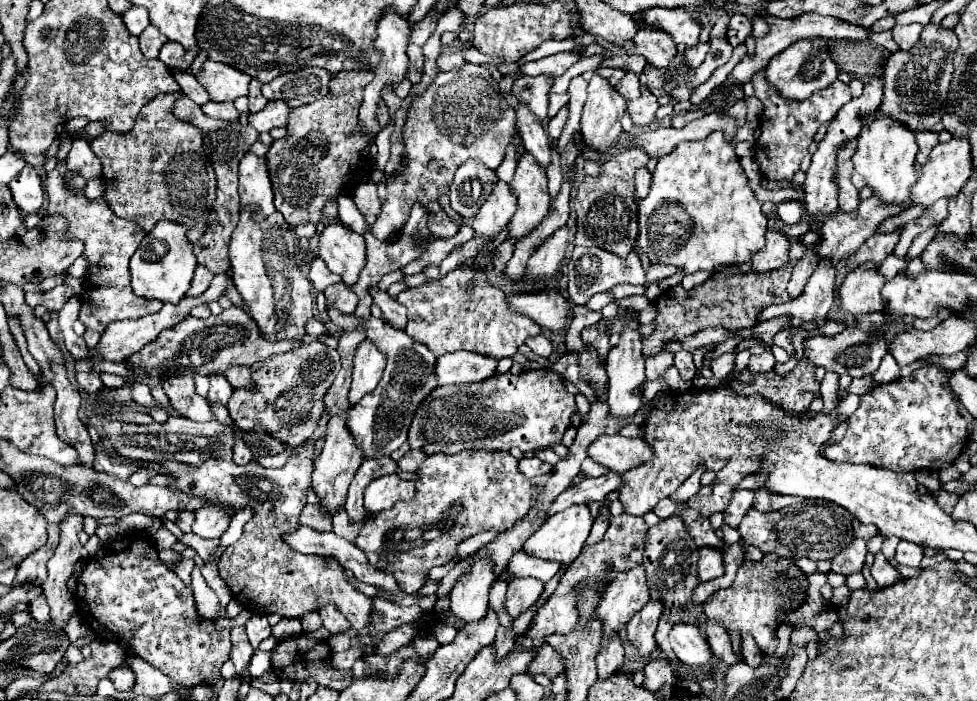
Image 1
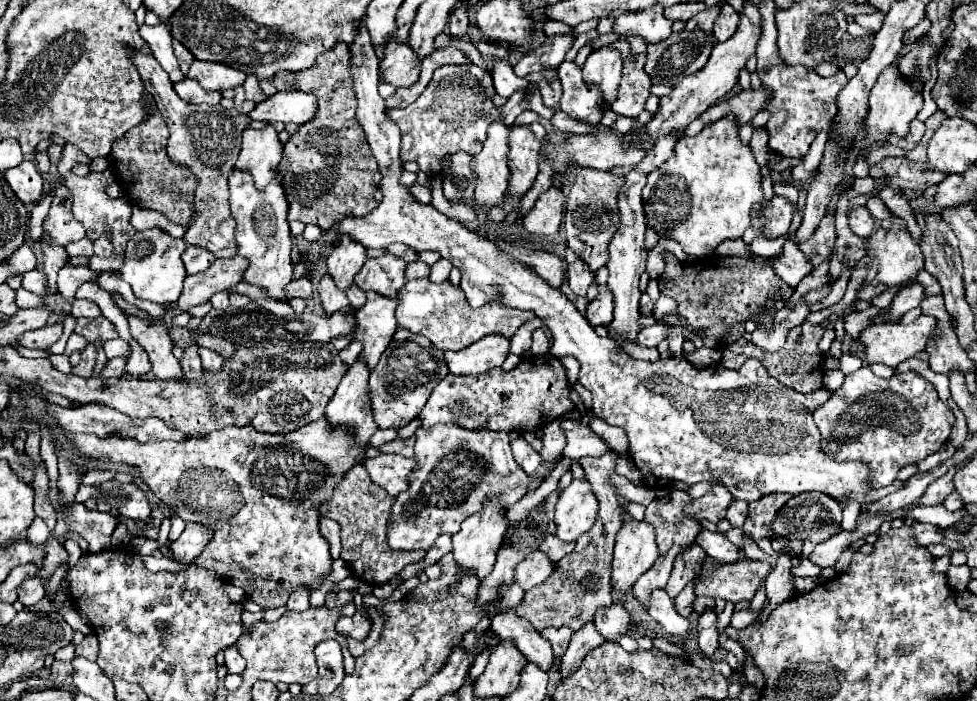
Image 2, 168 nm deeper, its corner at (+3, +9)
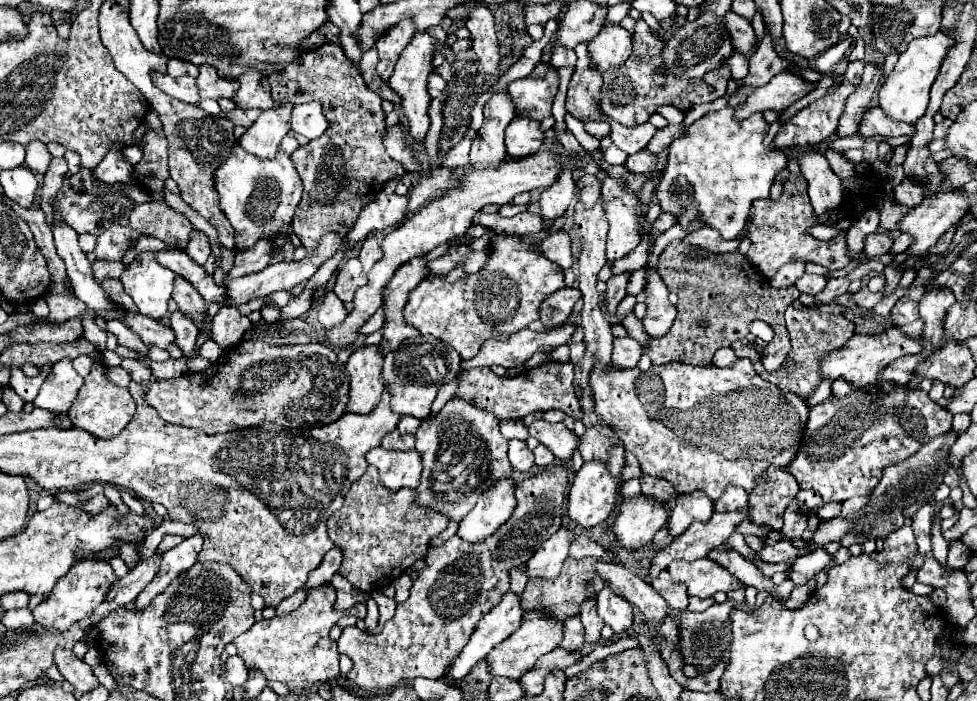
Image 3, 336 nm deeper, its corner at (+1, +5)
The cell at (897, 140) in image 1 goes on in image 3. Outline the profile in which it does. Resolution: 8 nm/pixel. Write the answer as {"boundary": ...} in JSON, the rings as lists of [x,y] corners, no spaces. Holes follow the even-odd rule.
{"boundary":[[[937,31],[935,35],[919,37],[913,39],[907,49],[899,55],[899,61],[891,75],[887,77],[887,83],[881,85],[879,89],[879,107],[895,121],[905,121],[905,123],[915,123],[927,109],[929,103],[929,89],[941,69],[941,63],[947,55],[947,51],[955,45],[953,35],[947,31]]]}

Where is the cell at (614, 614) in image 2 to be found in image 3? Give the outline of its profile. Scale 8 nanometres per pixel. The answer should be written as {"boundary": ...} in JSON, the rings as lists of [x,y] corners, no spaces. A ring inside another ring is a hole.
{"boundary":[[[603,587],[597,597],[597,611],[599,617],[615,631],[623,633],[633,623],[633,607],[617,593],[613,593],[609,587]]]}

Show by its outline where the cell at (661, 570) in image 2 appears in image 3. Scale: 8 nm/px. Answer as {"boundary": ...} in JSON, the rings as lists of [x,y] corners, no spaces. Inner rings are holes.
{"boundary":[[[747,511],[713,513],[711,521],[691,525],[669,547],[665,547],[663,551],[657,553],[657,557],[653,559],[651,569],[649,569],[649,579],[655,579],[659,575],[659,571],[663,571],[673,559],[693,557],[693,561],[695,561],[695,559],[707,557],[707,553],[711,549],[715,549],[717,545],[725,543],[731,537],[731,533],[735,531],[735,527],[747,517],[749,517]]]}

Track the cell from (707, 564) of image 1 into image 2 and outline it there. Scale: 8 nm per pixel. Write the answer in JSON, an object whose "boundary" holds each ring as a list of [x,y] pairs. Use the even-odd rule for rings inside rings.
{"boundary":[[[695,543],[691,547],[691,551],[685,551],[683,555],[679,555],[675,559],[675,567],[673,573],[665,585],[665,591],[669,593],[669,597],[677,597],[677,593],[689,583],[693,581],[693,577],[699,573],[703,561],[705,561],[705,551]]]}

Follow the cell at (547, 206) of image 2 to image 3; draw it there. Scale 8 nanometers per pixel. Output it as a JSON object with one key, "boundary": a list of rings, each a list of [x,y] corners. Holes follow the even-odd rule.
{"boundary":[[[563,169],[563,173],[559,173],[559,181],[541,193],[541,201],[539,201],[541,203],[541,217],[543,219],[557,219],[557,217],[565,215],[573,197],[575,197],[573,175],[569,169]]]}

